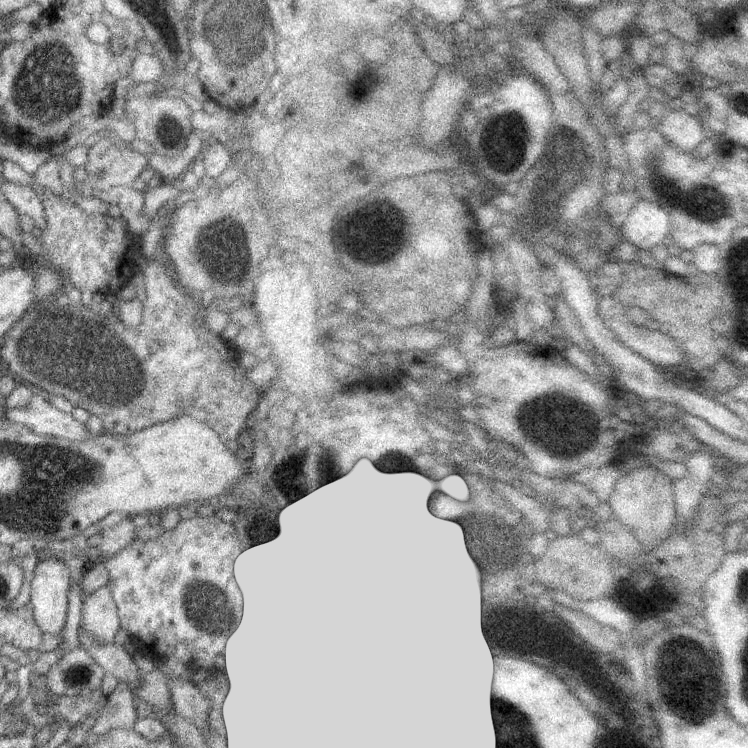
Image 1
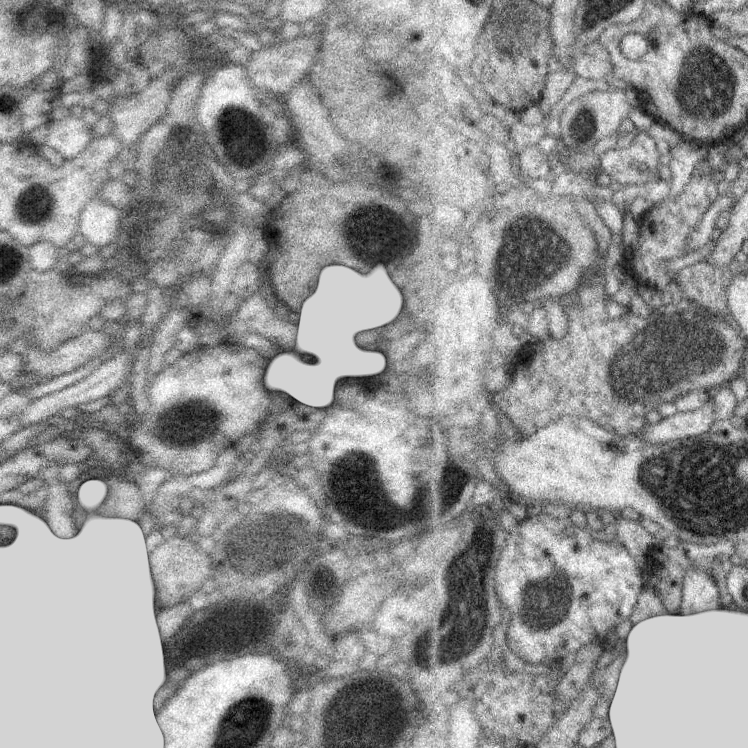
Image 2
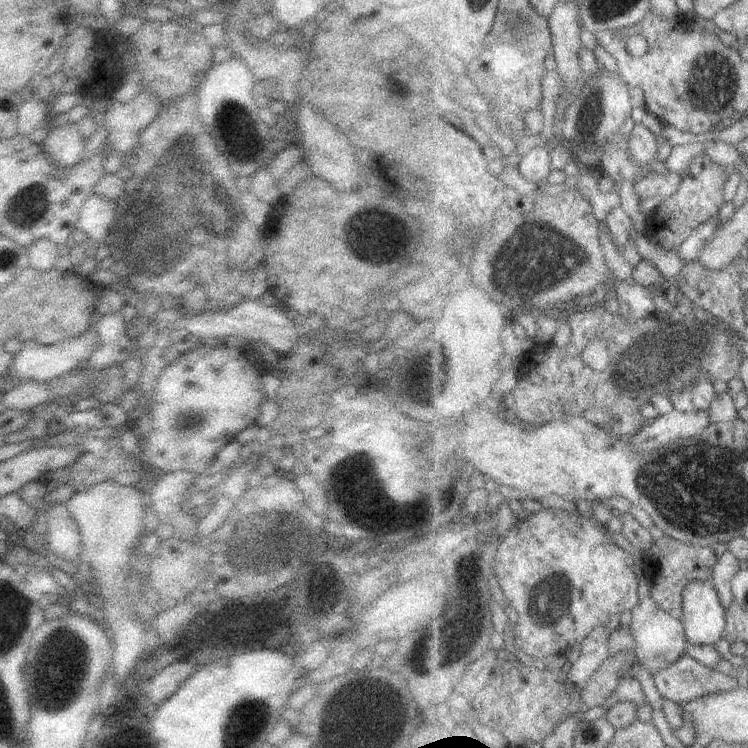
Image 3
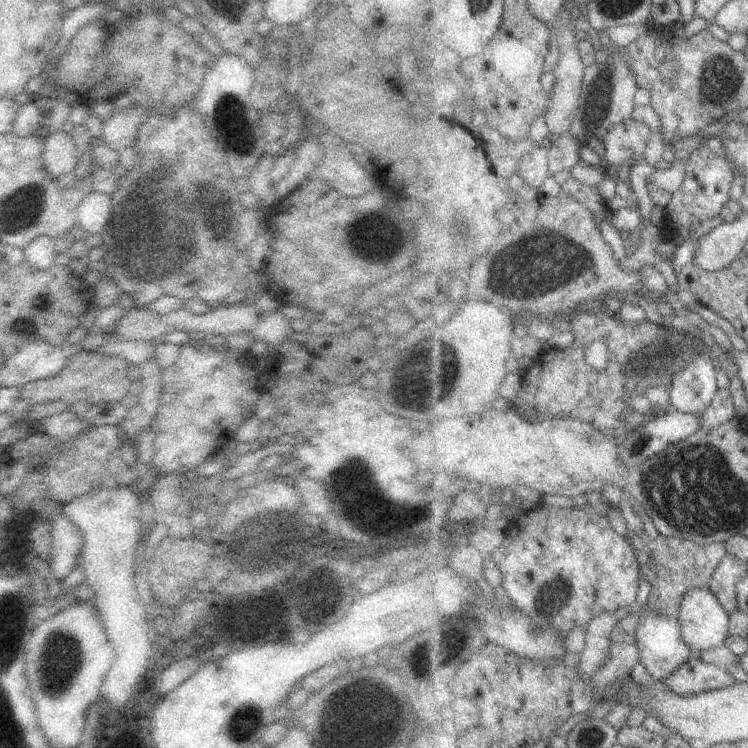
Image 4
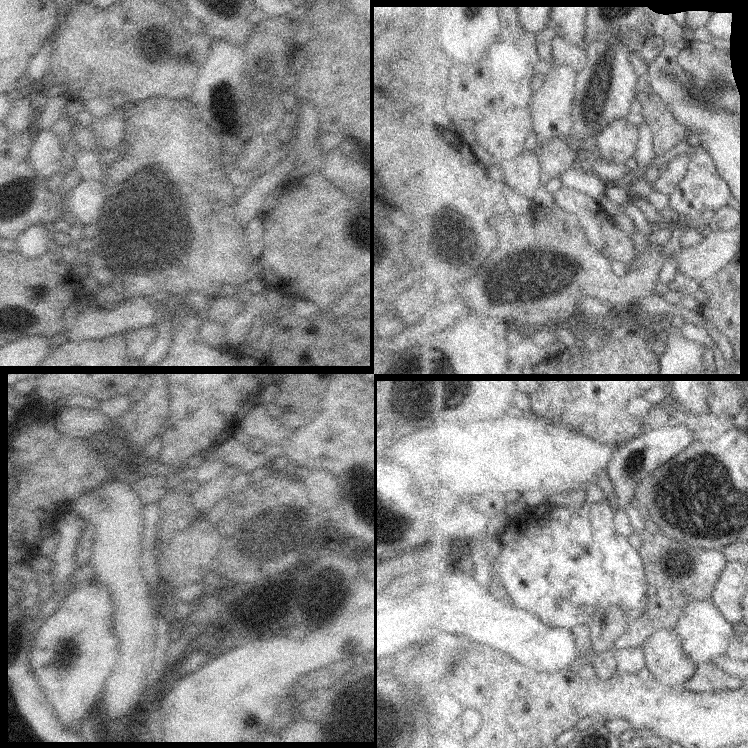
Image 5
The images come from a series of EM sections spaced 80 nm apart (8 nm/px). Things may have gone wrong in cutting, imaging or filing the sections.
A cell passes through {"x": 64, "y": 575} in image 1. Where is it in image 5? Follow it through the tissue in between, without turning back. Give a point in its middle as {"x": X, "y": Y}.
{"x": 707, "y": 635}

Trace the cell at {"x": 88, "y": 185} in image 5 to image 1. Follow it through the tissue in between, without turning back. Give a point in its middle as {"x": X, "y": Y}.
{"x": 647, "y": 228}

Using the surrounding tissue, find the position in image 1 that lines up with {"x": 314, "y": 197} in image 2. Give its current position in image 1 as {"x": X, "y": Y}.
{"x": 433, "y": 197}

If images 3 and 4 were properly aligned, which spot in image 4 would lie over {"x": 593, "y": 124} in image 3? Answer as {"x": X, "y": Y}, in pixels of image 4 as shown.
{"x": 593, "y": 124}

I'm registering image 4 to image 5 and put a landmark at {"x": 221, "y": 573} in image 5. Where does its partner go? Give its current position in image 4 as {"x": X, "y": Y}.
{"x": 214, "y": 579}

